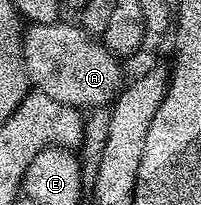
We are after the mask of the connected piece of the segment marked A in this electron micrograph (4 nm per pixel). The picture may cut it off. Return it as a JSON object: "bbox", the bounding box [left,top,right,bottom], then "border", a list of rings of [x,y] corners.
{"bbox":[23,24,125,111],"border":[[[30,24],[24,30],[23,59],[28,82],[61,104],[85,111],[112,104],[125,85],[120,60],[78,24]]]}

